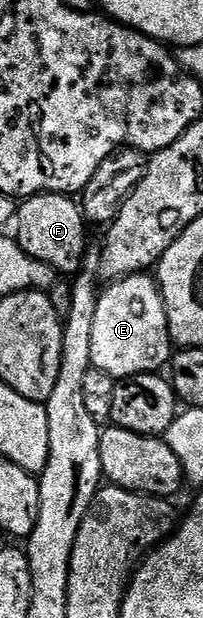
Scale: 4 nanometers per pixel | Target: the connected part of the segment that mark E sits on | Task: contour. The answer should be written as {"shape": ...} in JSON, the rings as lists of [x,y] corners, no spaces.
{"shape":[[[148,274],[122,276],[111,281],[101,291],[98,311],[94,314],[94,331],[90,337],[90,358],[92,366],[98,370],[106,370],[106,374],[123,378],[137,376],[147,372],[159,373],[160,367],[167,365],[174,355],[172,336],[168,333],[166,306],[160,293],[160,286]]]}

